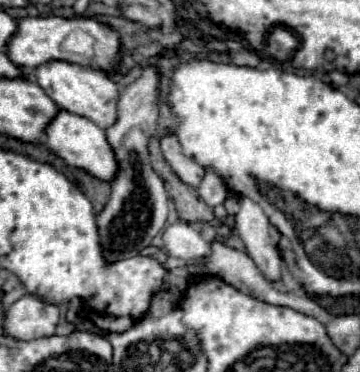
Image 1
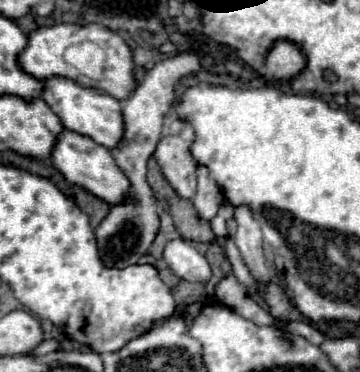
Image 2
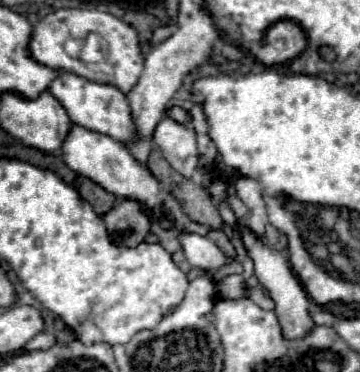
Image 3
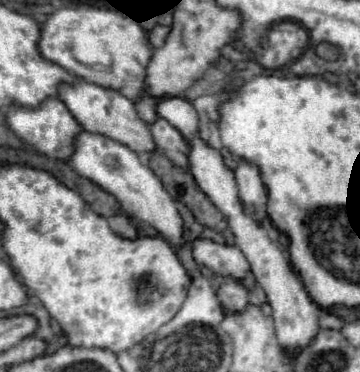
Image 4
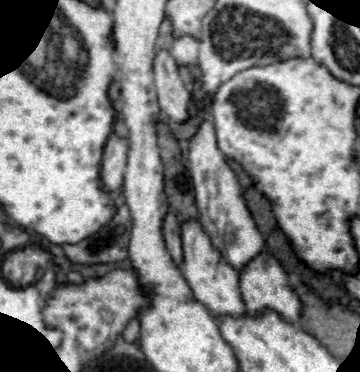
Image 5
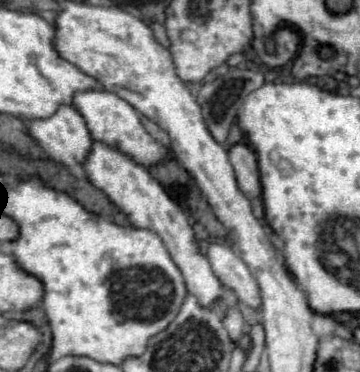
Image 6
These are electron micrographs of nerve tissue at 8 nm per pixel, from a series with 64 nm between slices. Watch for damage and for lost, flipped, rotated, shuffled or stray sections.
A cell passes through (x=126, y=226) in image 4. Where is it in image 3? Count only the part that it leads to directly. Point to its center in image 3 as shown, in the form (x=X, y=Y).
(x=129, y=222)

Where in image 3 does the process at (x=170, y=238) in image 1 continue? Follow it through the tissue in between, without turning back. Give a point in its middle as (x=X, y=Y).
(x=200, y=253)

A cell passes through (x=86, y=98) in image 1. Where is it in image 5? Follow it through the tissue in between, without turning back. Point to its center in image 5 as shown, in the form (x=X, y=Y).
(x=214, y=282)

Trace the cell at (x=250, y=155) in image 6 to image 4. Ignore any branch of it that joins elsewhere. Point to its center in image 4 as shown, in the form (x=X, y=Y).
(x=251, y=188)

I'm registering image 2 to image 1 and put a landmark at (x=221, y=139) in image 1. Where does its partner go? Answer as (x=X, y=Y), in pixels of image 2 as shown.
(x=219, y=156)

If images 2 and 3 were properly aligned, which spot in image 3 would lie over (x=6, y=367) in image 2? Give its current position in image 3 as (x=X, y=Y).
(x=15, y=356)

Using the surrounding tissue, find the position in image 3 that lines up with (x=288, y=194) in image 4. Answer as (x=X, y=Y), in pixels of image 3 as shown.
(x=287, y=194)

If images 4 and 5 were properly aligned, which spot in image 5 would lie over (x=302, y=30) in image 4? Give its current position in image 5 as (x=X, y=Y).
(x=1, y=270)

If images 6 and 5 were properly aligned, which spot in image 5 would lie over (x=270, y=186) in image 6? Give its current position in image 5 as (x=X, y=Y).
(x=96, y=144)

